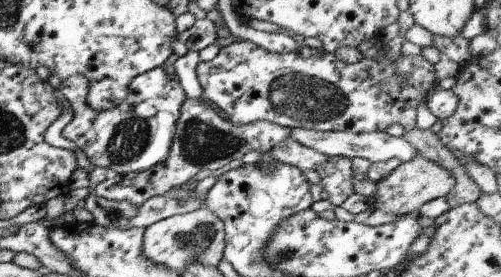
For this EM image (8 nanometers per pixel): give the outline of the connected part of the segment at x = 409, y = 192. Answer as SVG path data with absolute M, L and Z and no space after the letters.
M417 153L409 161L401 162L387 177L375 182L377 190L369 198L371 209L381 209L385 212L398 213L401 216L411 214L423 203L444 196L455 183L449 170L444 170L438 163L425 159Z

